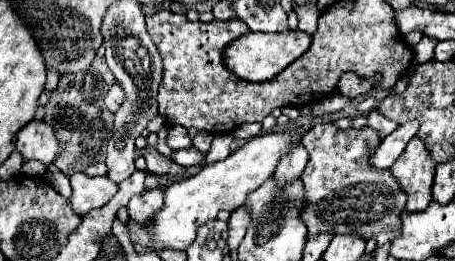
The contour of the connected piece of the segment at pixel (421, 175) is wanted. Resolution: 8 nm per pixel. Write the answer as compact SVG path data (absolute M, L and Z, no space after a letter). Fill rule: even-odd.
M413 138L397 162L391 166L391 174L405 190L407 204L405 212L421 212L429 206L431 188L435 180L435 162L429 158L425 144Z

